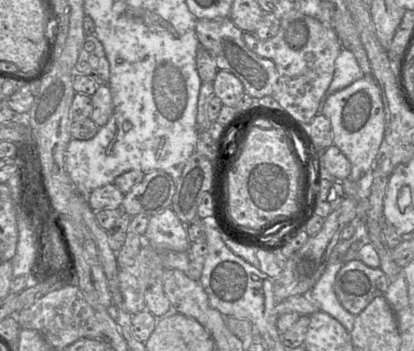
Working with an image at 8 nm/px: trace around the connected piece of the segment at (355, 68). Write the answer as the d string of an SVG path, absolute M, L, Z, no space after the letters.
M342 48L335 61L332 82L320 100L317 115L323 115L324 104L330 95L351 85L363 76L354 54L350 50Z

